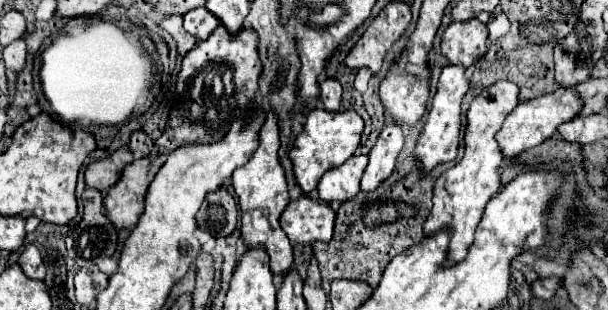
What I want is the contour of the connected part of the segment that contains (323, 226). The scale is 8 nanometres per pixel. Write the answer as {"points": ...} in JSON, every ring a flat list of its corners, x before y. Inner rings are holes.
{"points":[[300,197,290,201,280,217,280,225,292,243,310,245,316,241,328,243,334,231,334,209,322,201]]}

